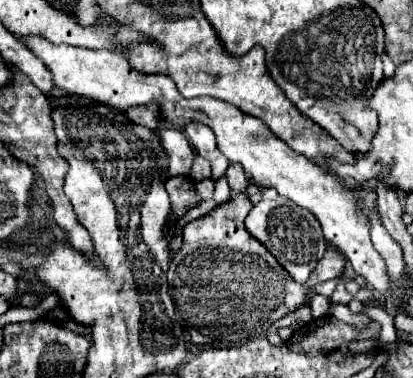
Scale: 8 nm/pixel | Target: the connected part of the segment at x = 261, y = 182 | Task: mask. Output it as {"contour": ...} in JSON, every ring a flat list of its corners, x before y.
{"contour":[[24,36,20,42,36,56,40,58,46,68,52,72,54,86,72,92,72,94,84,94,92,100,116,106,120,110,128,110,138,104,148,104,156,100,162,106,162,118,184,126,188,122,202,122,212,128,216,134,218,150,230,160,244,168,246,176,260,186,260,188,276,188,278,194,290,198,294,204,308,208,322,224,324,238,328,244,340,248,340,252,348,258,354,272,366,280,366,284,374,290,378,290,384,296,392,294,392,284,386,274,386,264,382,256,374,250,370,240,370,214,376,210,376,192,358,186,348,184,342,178,338,178,334,172,318,166,316,162,308,160,306,156,294,152,290,146,286,146,280,138,276,138,264,122,256,120,254,116,248,116,240,112,234,104,220,102,216,98,192,98,186,100,176,92,174,80,168,80,168,76,160,74,142,74,130,68,128,60,114,50,90,50,90,48,78,48,78,46,66,46,66,44,52,44,42,36]]}

